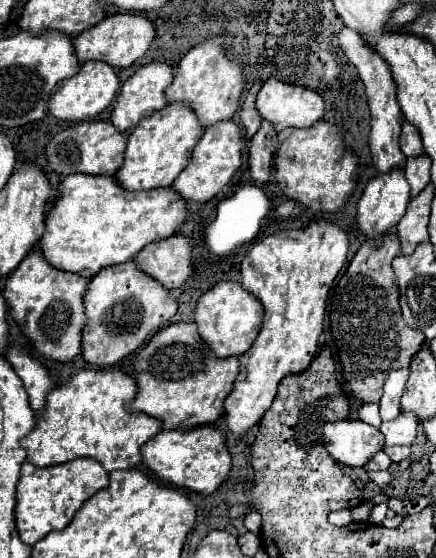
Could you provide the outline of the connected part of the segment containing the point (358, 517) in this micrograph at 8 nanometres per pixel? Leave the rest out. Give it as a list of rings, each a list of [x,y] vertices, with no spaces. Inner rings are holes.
[[[367,501],[360,503],[357,507],[351,509],[353,520],[356,522],[367,522],[373,507],[374,506]]]

